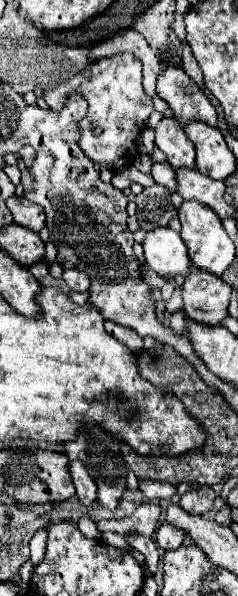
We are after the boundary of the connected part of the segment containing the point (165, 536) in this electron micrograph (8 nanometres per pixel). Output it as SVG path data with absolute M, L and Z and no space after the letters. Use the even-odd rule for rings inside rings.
M162 522L158 532L156 532L156 544L164 550L176 550L184 542L184 532L182 528L176 528L174 524Z

